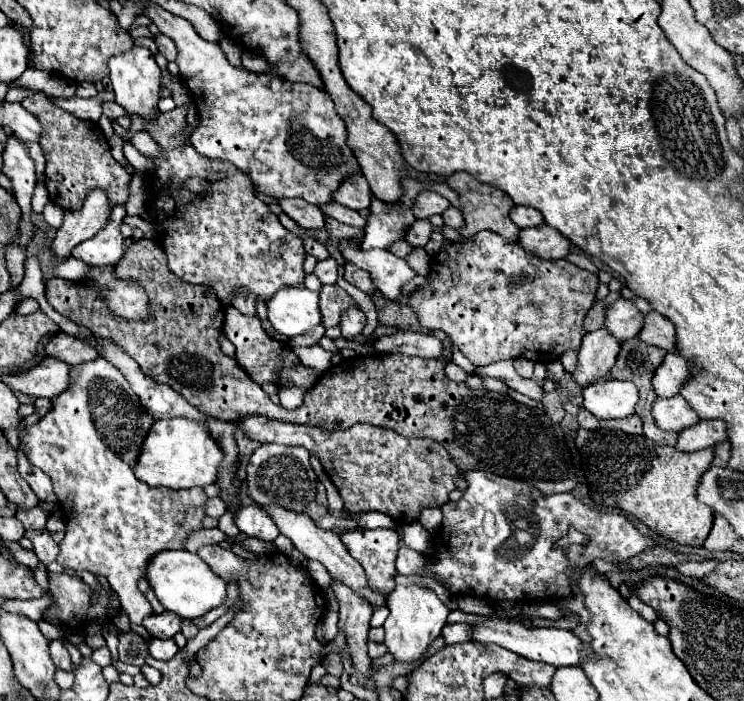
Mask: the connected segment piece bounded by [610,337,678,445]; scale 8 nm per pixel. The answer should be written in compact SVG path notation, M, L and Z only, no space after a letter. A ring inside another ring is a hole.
M634 337L634 339L628 339L628 341L622 343L618 361L616 361L616 365L612 367L612 371L610 371L612 379L632 381L632 383L638 387L638 391L640 391L640 395L642 395L642 401L638 401L638 405L636 405L636 415L640 415L640 419L642 419L644 435L646 435L648 439L656 441L658 445L674 445L676 439L678 439L678 433L676 433L676 431L660 431L660 429L656 427L656 421L652 419L652 403L658 399L658 395L654 393L654 387L652 387L652 375L654 375L656 367L660 367L660 363L664 361L666 353L668 353L668 351L664 351L664 349L660 349L660 347L646 345L644 341L640 341L640 339Z

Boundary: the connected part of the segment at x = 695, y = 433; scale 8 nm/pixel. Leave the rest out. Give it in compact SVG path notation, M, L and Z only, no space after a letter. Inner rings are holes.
M700 421L694 427L688 427L680 433L680 439L676 443L678 451L684 453L692 453L692 451L700 451L706 447L714 447L716 443L722 443L728 439L726 433L726 423L724 421Z

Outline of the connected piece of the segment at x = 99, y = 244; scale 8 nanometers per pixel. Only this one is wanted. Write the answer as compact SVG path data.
M116 205L112 209L110 223L92 239L76 245L72 249L72 257L84 261L90 267L116 267L116 263L124 255L124 237L118 231L118 225L122 223L126 215L124 205Z

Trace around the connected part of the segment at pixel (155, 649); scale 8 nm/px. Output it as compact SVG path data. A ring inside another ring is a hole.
M150 639L148 651L150 651L150 655L152 655L154 659L168 661L168 659L172 659L180 649L178 649L178 645L174 643L174 639Z

